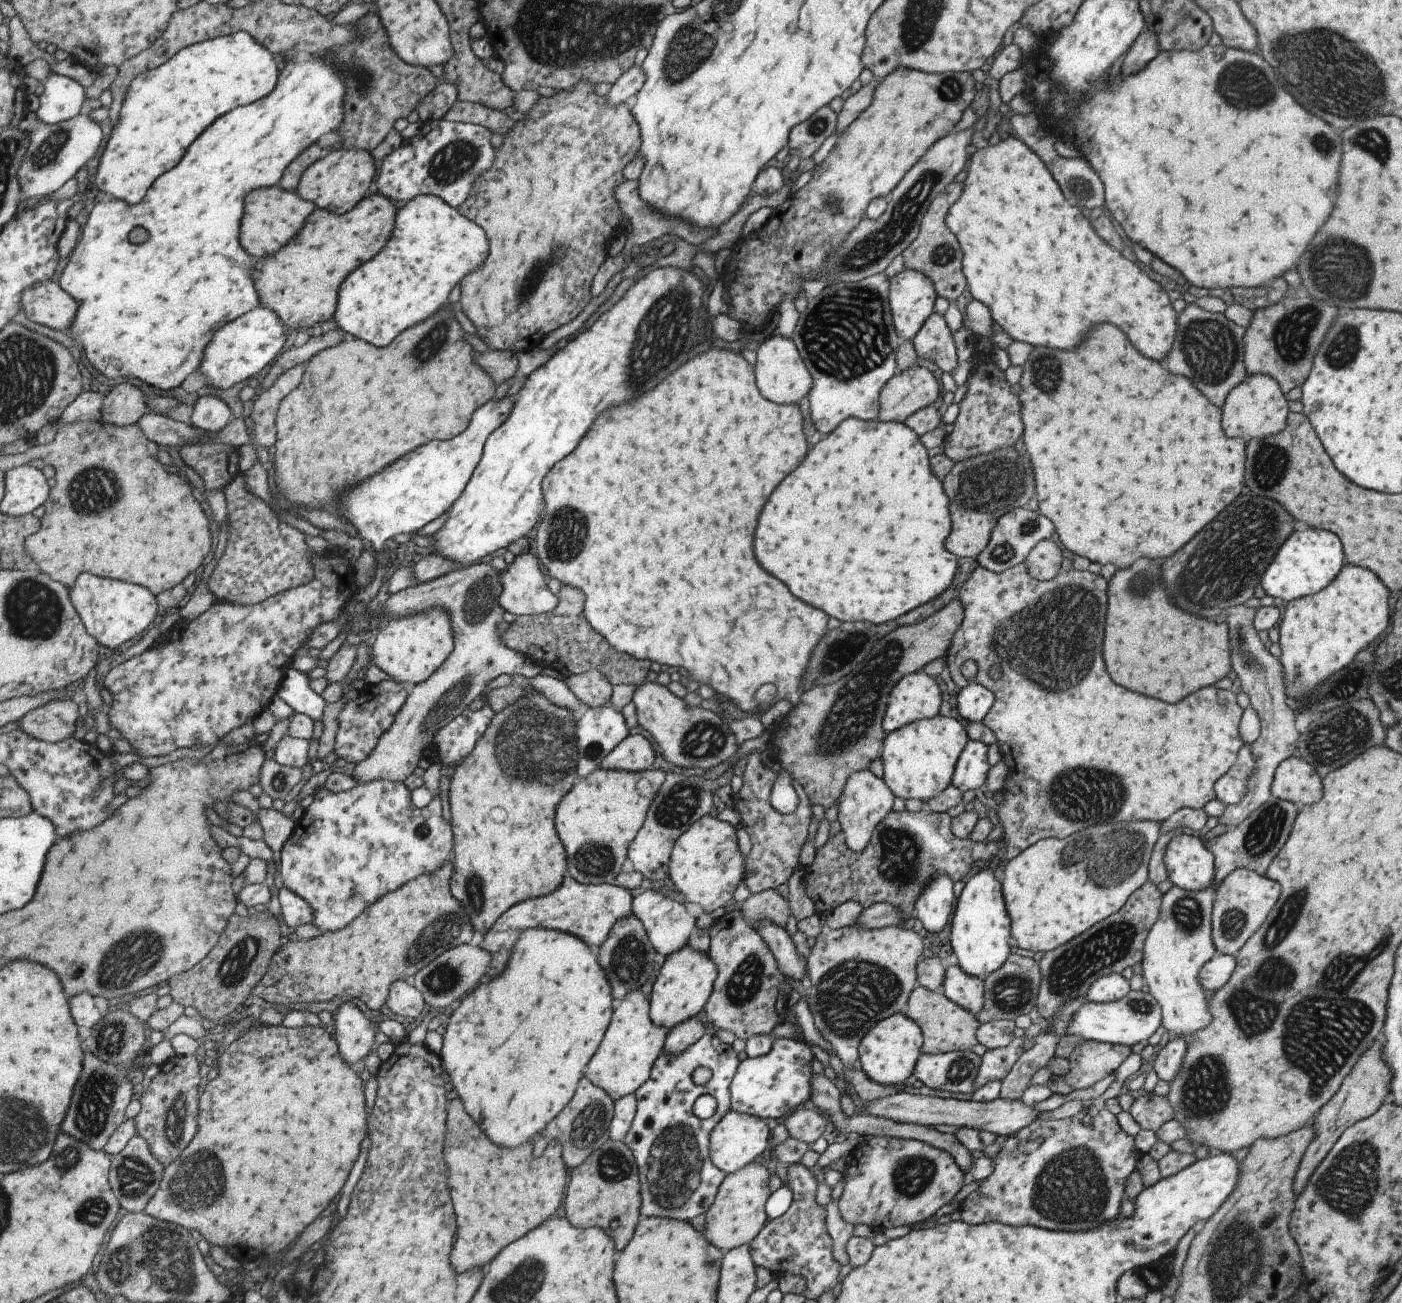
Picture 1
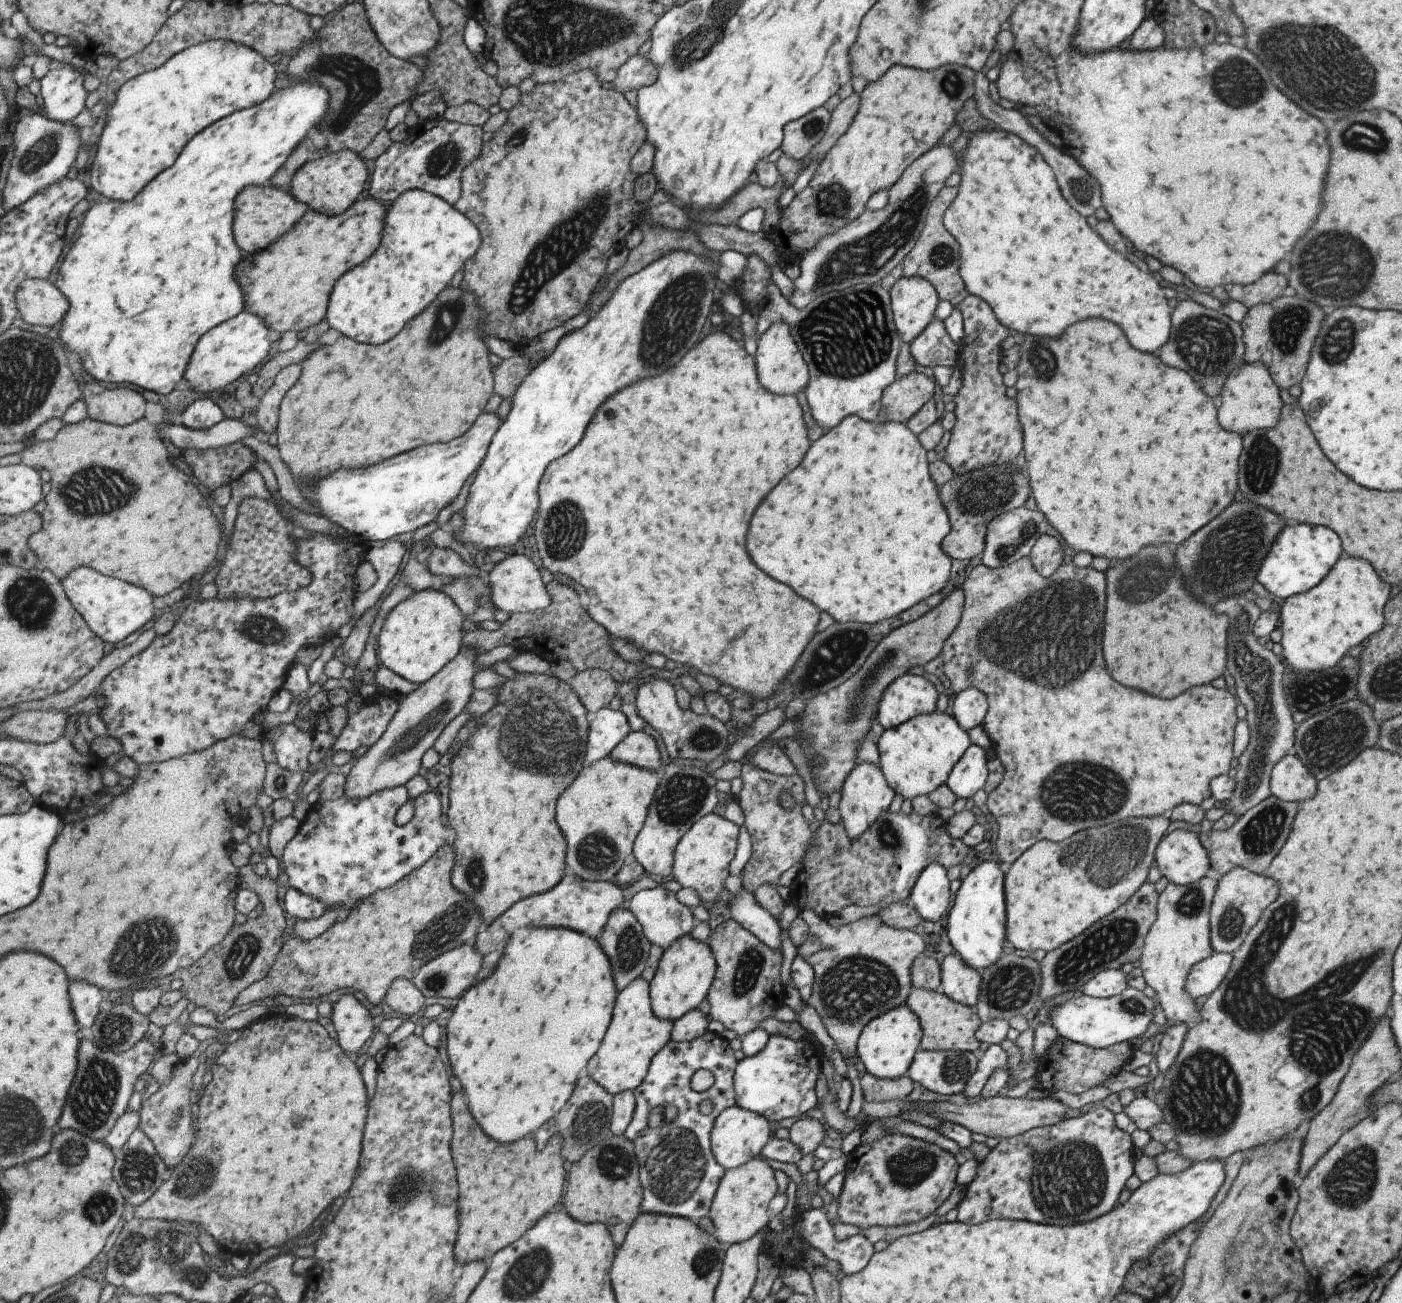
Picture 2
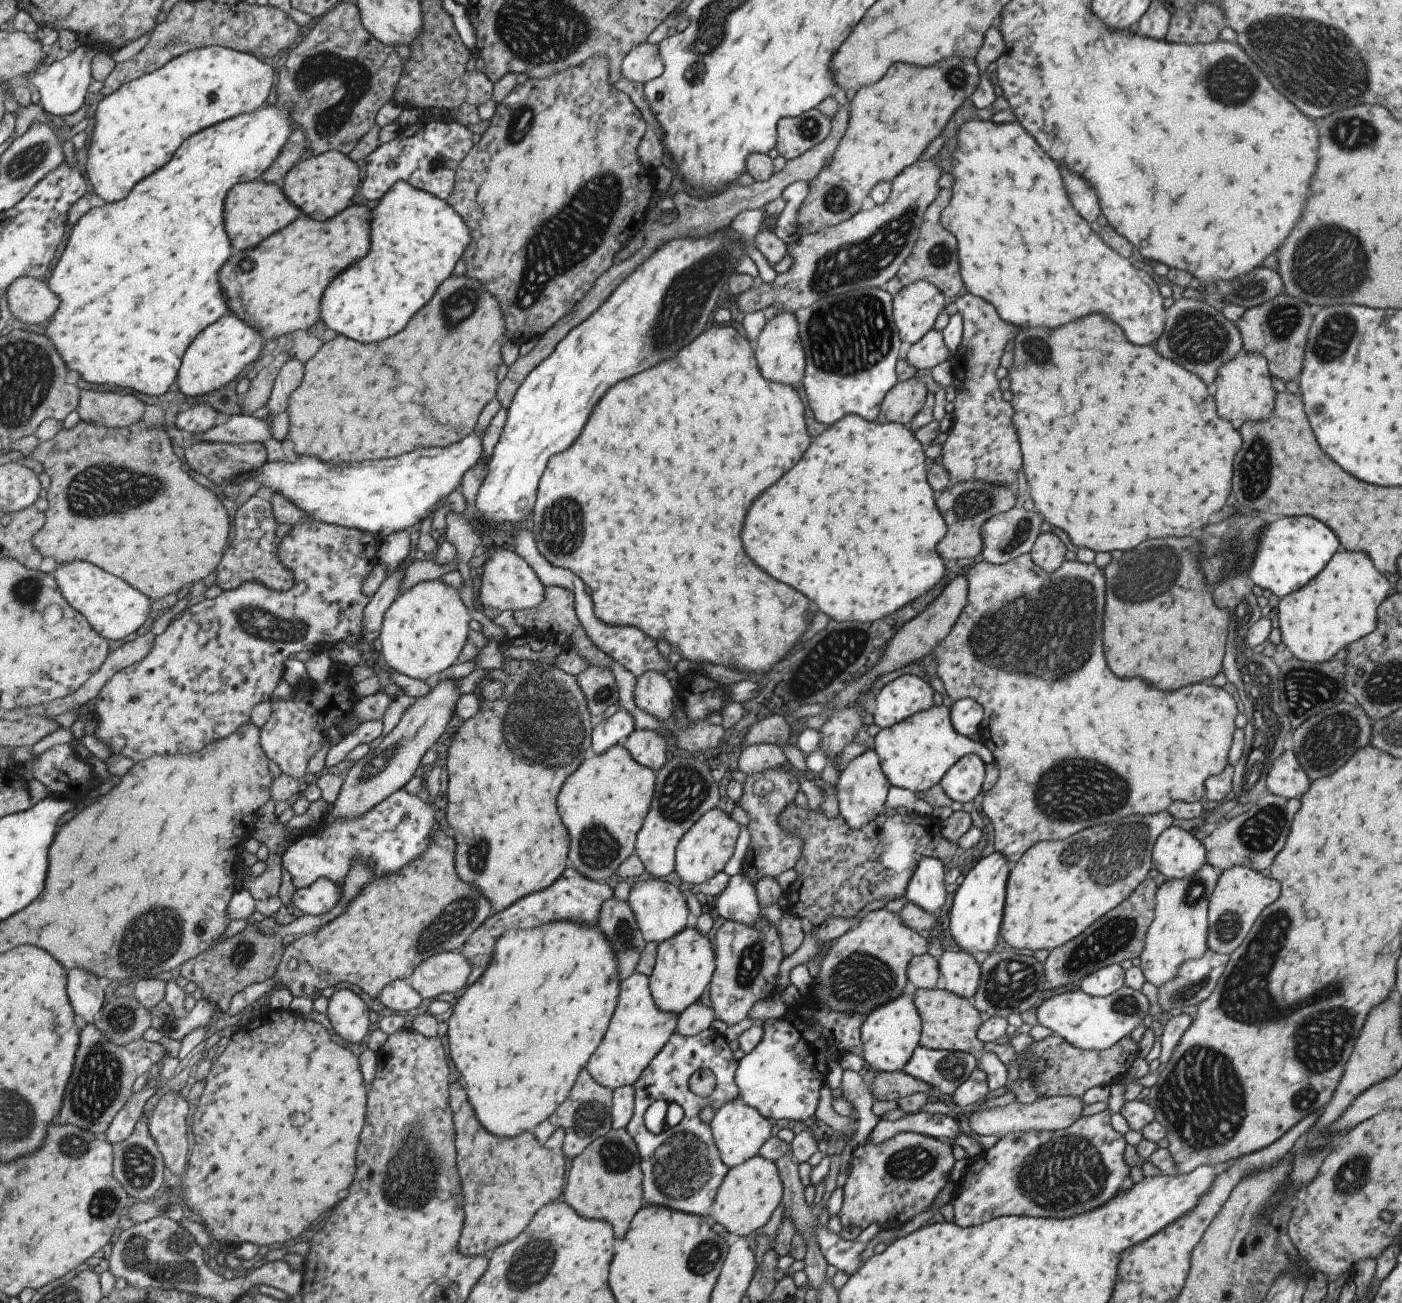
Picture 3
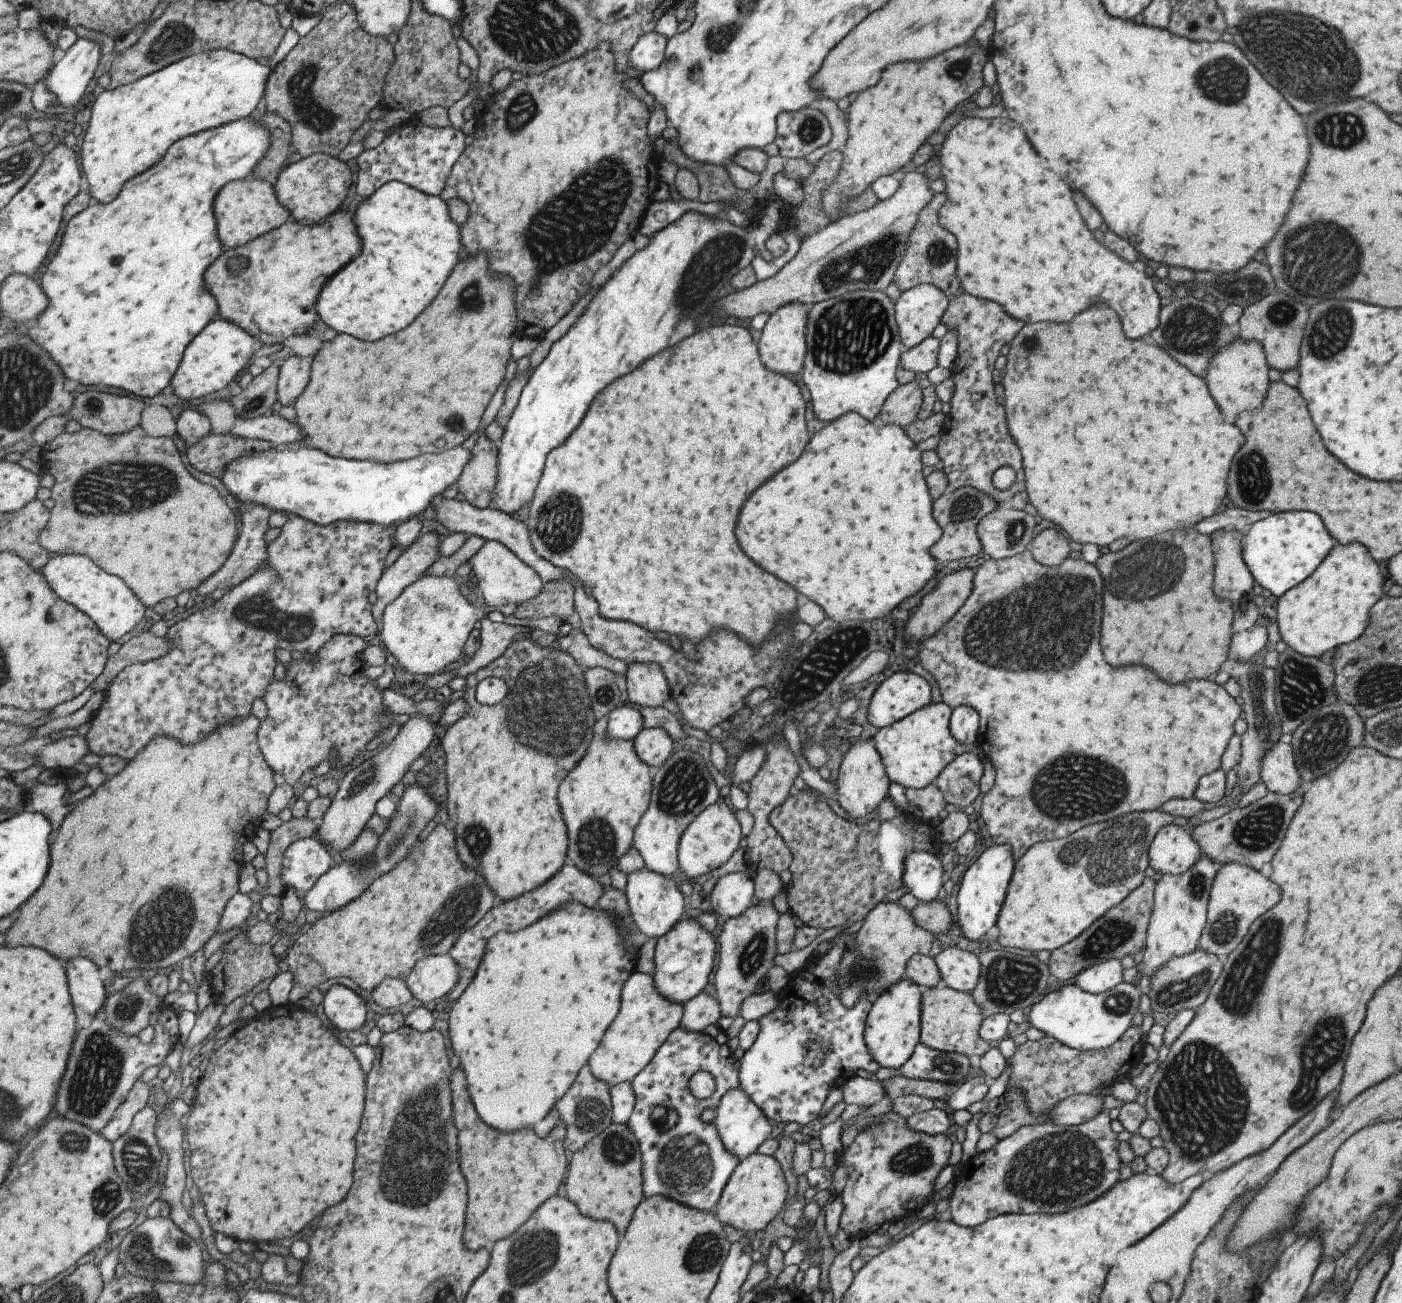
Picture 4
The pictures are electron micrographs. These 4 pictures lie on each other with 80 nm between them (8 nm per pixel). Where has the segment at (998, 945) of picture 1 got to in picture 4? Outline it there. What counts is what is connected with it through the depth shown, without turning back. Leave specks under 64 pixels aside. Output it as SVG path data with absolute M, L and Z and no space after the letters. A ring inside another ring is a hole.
M992 845L987 847L978 858L965 870L960 881L957 903L957 923L964 937L968 940L978 940L995 924L999 909L1004 902L1004 896L1014 867L1011 847L1007 845Z

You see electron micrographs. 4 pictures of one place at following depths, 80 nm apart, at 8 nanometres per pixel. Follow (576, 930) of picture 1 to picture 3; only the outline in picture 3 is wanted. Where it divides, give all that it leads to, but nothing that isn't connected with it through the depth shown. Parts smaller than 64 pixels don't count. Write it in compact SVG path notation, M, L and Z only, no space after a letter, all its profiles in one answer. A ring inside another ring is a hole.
M567 865L561 872L561 876L549 888L543 888L543 890L528 894L525 898L521 897L513 902L511 906L501 910L501 912L488 915L479 928L475 929L473 934L466 938L459 952L471 964L469 974L467 975L468 984L481 976L481 972L485 970L485 966L487 966L487 962L491 958L493 942L503 932L507 932L510 929L528 929L531 926L539 926L543 922L551 922L551 920L559 920L561 918L596 926L601 903L609 897L612 897L612 890L609 886L588 879L586 876L579 874L573 867Z

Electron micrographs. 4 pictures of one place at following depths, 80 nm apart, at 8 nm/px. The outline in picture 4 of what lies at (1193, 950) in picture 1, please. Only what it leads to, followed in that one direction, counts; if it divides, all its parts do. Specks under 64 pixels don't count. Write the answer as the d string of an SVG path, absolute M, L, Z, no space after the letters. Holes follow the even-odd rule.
M1201 853L1184 873L1172 875L1163 873L1155 883L1153 891L1152 911L1148 920L1142 956L1140 974L1150 977L1161 969L1170 958L1189 954L1198 948L1198 936L1206 924L1206 904L1210 886L1220 867L1206 855Z

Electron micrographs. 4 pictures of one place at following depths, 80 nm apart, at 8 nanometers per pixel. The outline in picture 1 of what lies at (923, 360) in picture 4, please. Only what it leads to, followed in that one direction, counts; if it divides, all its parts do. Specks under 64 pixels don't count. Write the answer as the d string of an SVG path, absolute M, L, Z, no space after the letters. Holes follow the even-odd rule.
M931 313L910 341L917 357L932 360L939 370L950 374L957 364L951 336L944 318Z

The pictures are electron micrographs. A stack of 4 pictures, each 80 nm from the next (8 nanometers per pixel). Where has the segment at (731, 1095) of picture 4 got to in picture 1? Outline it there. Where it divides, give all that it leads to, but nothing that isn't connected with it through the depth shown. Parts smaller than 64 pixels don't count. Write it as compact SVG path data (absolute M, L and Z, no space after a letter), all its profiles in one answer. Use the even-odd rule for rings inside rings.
M729 1110L711 1130L708 1139L708 1154L711 1164L721 1170L724 1175L731 1174L747 1166L749 1162L756 1161L761 1156L769 1139L769 1130L766 1120L750 1116L747 1114L739 1114Z

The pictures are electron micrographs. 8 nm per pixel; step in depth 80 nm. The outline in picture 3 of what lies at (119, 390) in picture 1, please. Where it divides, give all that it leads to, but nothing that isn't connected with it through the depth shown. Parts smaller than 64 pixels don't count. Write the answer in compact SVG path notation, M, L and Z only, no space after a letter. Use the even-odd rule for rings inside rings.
M81 389L76 411L81 421L110 429L124 429L142 420L146 404L135 394Z

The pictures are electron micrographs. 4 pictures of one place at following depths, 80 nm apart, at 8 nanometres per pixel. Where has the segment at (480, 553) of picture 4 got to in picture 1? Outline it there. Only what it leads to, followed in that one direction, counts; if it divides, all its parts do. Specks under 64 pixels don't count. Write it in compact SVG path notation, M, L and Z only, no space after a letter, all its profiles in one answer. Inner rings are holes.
M522 552L507 563L505 569L500 571L498 579L501 592L499 594L499 607L506 613L515 615L537 615L551 612L557 606L557 597L551 594L547 585L547 578L537 558L529 552Z

